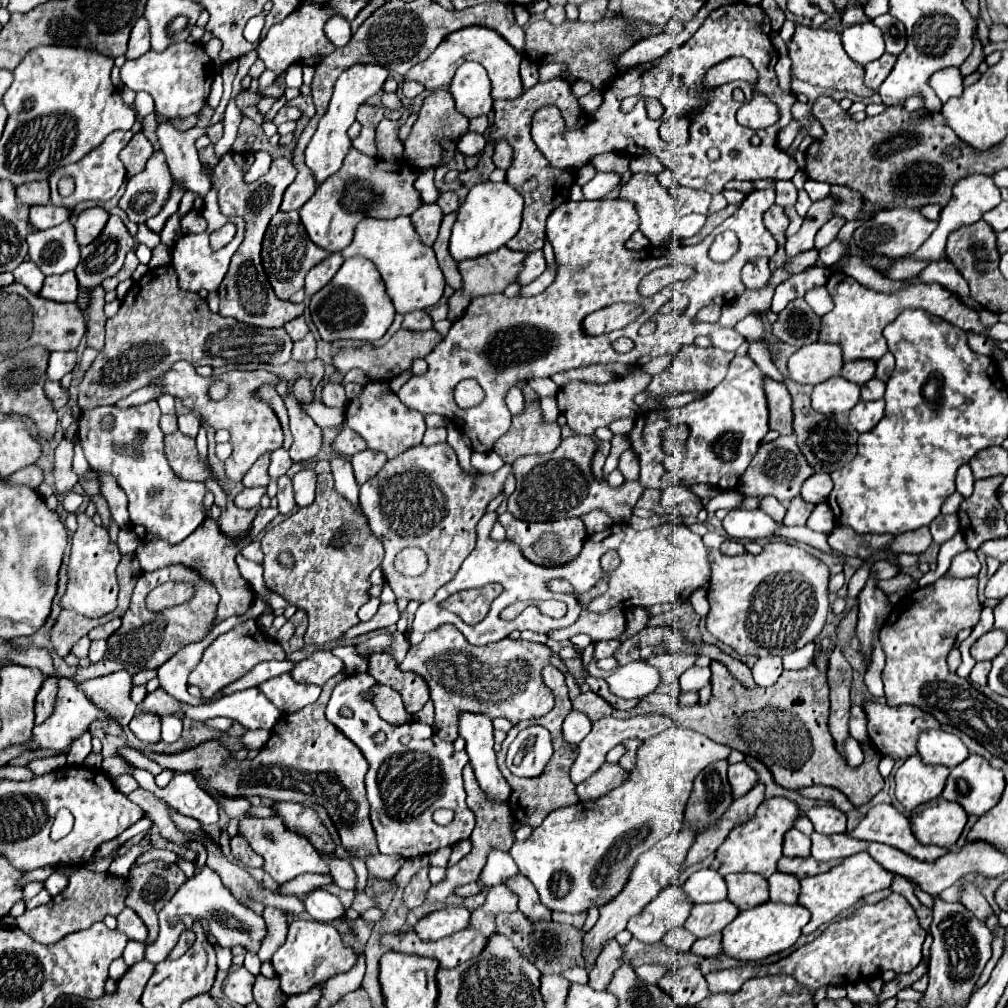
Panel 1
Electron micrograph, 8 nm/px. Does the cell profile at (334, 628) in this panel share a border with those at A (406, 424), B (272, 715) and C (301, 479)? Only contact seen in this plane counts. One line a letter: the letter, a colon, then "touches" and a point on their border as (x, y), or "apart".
A: apart
B: apart
C: touches (314, 494)

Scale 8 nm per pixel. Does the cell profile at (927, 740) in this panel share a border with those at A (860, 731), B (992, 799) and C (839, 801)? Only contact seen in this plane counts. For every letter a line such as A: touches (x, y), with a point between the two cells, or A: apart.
A: apart
B: touches (961, 762)
C: apart

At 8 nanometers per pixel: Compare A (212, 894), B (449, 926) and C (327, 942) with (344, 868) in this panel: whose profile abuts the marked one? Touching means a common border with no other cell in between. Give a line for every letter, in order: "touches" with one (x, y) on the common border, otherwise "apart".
A: apart
B: apart
C: apart

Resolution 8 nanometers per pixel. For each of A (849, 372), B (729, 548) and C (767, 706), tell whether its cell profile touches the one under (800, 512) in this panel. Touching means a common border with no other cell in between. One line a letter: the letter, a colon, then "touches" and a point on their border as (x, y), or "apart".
A: apart
B: apart
C: apart

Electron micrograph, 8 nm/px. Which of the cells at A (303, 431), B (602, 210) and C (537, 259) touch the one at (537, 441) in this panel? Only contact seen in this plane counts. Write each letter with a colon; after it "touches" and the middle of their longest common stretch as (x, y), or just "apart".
A: apart
B: touches (504, 433)
C: apart

